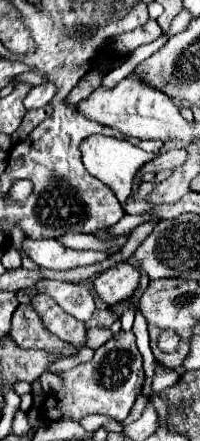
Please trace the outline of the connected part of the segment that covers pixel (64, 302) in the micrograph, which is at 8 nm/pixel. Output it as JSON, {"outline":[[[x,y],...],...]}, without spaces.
{"outline":[[[38,280],[36,292],[44,292],[52,296],[68,314],[72,314],[80,322],[88,322],[92,312],[96,310],[94,298],[88,292],[88,288],[78,284],[58,282],[58,280]]]}

